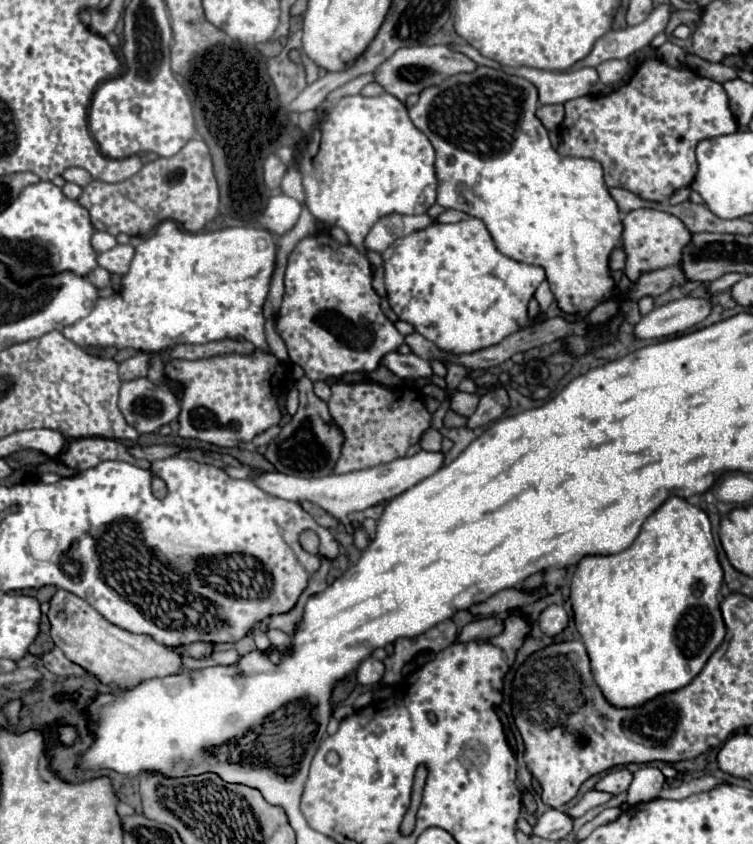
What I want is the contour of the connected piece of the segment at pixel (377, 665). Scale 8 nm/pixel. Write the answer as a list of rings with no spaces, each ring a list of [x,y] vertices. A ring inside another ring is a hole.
[[[365,658],[357,668],[357,680],[359,680],[359,684],[373,686],[373,684],[381,682],[383,672],[385,672],[383,662],[379,662],[375,658]]]

